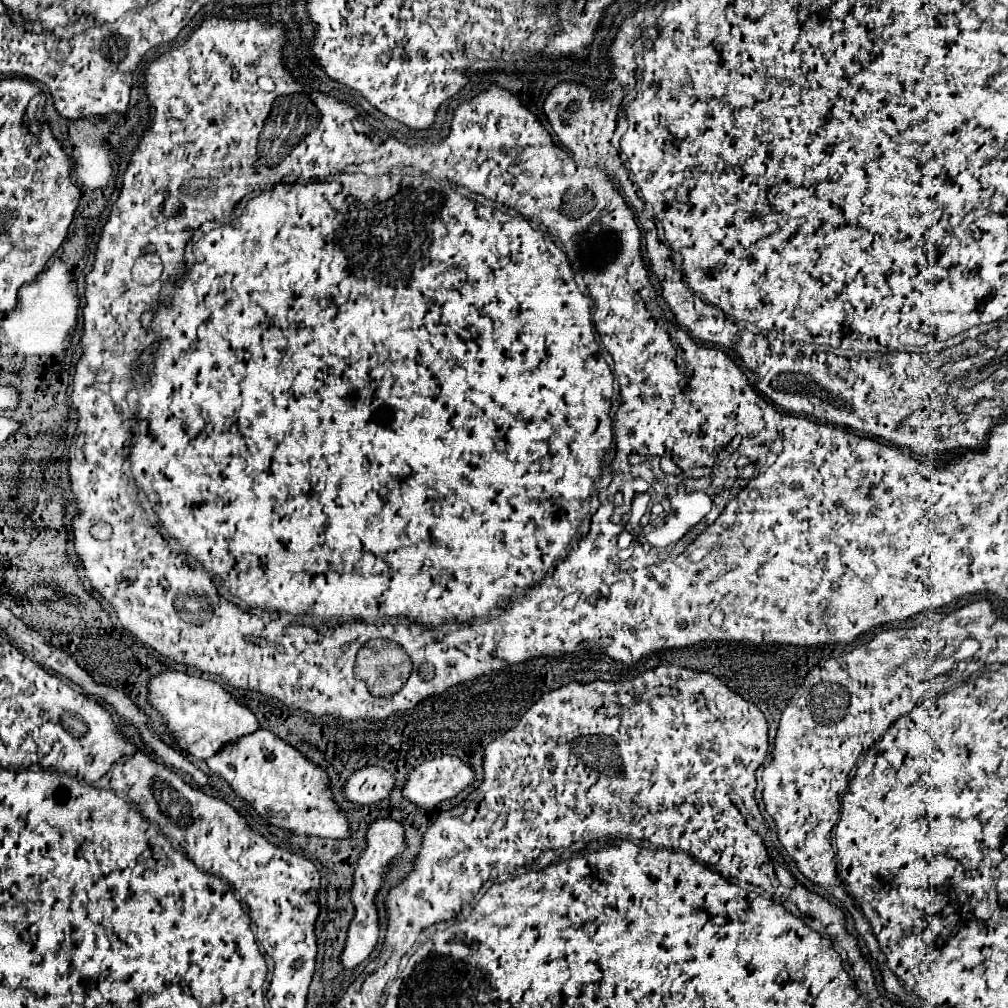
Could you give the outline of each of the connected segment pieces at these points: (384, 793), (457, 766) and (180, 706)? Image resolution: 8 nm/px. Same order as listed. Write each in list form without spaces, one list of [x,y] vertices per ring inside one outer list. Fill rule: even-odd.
[[[365,767],[349,777],[343,787],[343,793],[353,803],[371,805],[389,797],[393,787],[395,777],[389,771],[385,771],[383,767]]]
[[[443,755],[425,761],[409,773],[403,795],[423,807],[435,807],[441,801],[457,797],[475,781],[475,771],[469,763],[457,757]]]
[[[165,671],[149,681],[149,701],[165,719],[167,729],[179,739],[181,749],[201,761],[213,757],[225,745],[261,729],[257,717],[245,705],[241,705],[219,683],[209,679]]]

